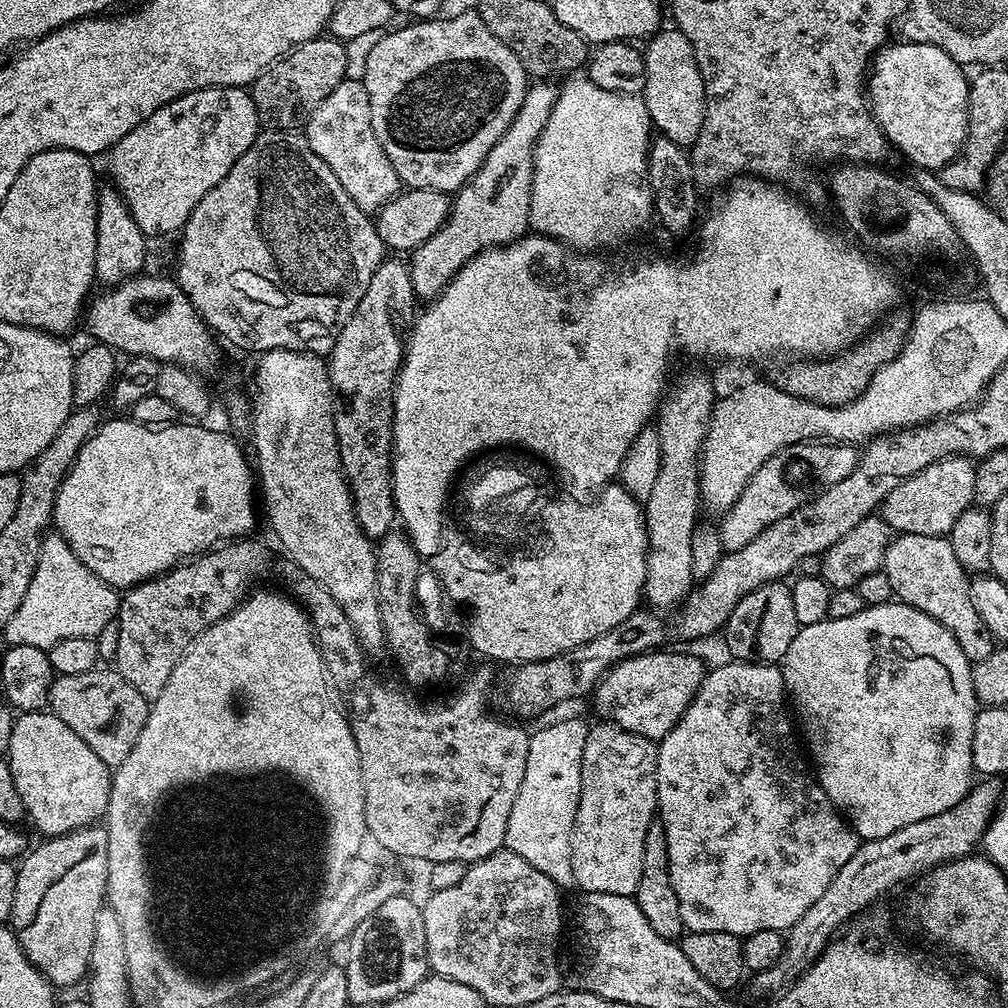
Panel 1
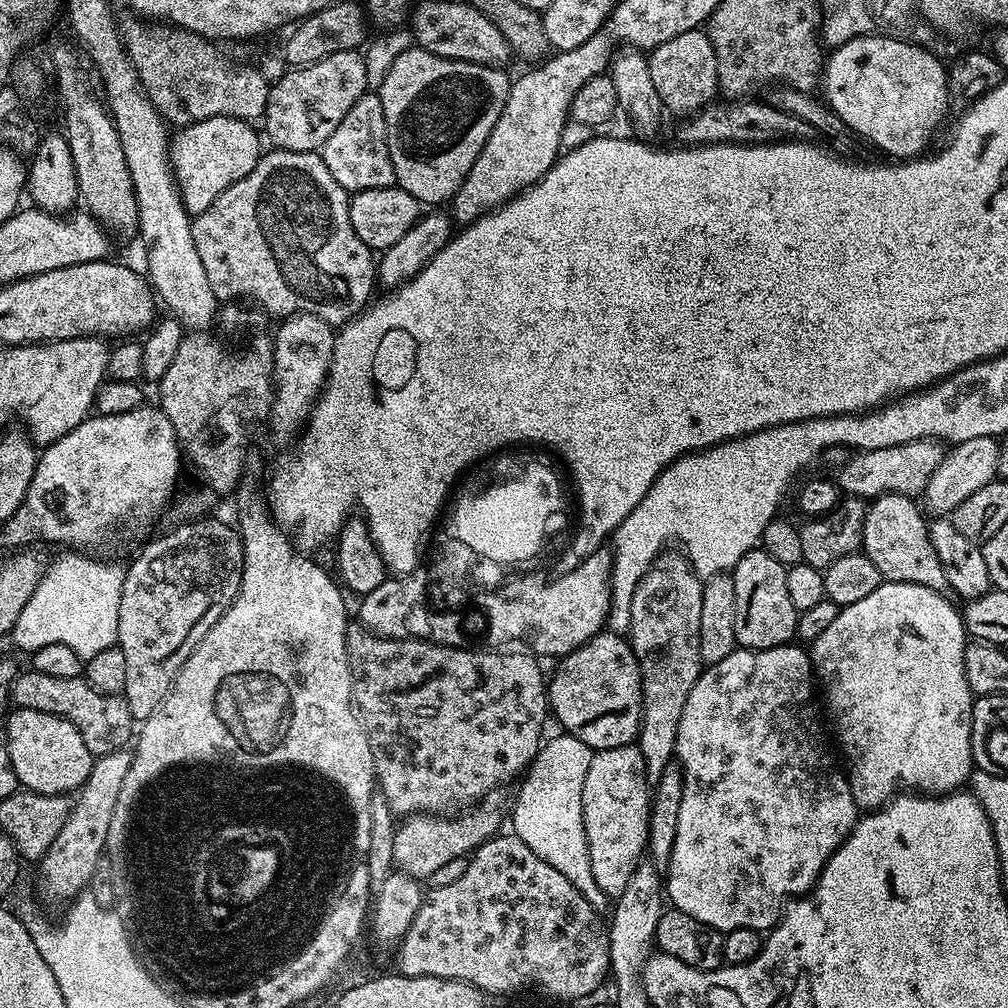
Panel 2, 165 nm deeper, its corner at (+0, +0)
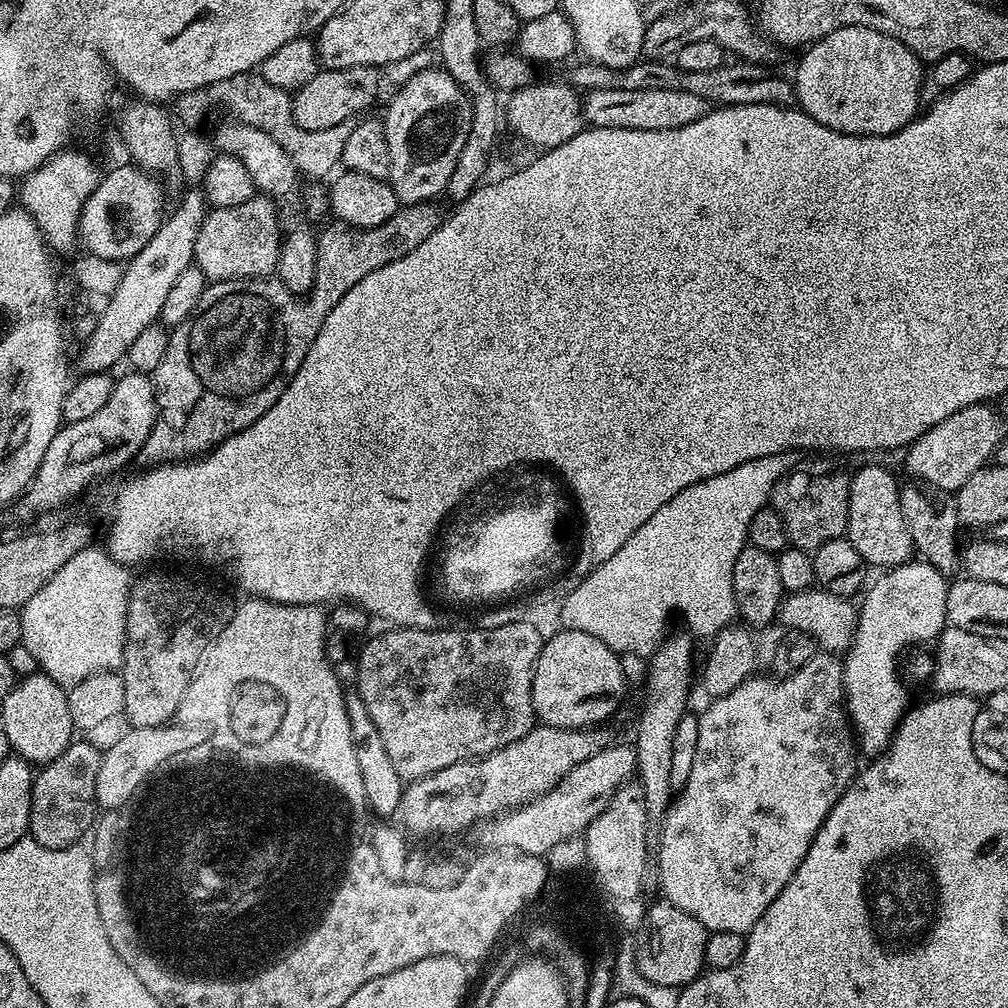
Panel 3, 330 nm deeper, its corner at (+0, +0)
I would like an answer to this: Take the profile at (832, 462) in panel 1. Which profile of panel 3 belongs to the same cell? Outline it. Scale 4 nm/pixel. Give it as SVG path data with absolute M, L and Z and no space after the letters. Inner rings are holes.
M983 403L960 408L908 445L908 457L904 460L908 467L907 475L954 494L970 478L970 474L974 474L974 470L985 467L993 459L996 448L1005 438L1004 420L992 406Z

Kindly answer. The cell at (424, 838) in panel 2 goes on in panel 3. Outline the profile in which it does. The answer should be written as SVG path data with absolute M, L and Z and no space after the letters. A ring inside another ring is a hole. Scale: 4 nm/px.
M533 726L522 738L488 756L481 756L479 760L463 760L461 764L446 766L426 778L411 781L403 789L395 819L409 837L456 836L474 827L479 820L488 822L514 808L521 808L523 804L534 802L554 787L570 769L578 766L578 762L586 762L586 758L609 747L613 739L611 736L608 726Z

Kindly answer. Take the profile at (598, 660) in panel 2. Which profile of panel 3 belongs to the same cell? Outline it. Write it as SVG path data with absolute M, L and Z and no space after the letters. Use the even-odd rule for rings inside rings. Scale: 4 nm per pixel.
M560 630L557 636L543 641L532 675L532 705L536 711L536 720L540 724L549 724L552 728L594 728L608 722L608 719L620 708L624 700L624 691L628 680L624 677L625 661L606 646L594 634L582 634L578 630Z

